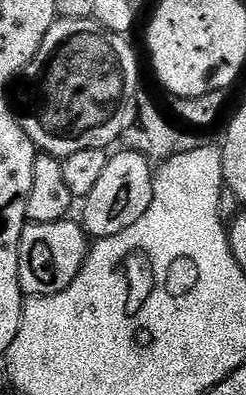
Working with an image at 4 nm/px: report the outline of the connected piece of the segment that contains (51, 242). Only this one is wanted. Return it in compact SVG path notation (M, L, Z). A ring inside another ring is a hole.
M71 221L24 225L19 241L19 283L24 295L42 296L65 292L65 288L77 280L89 253L89 235L78 221Z

